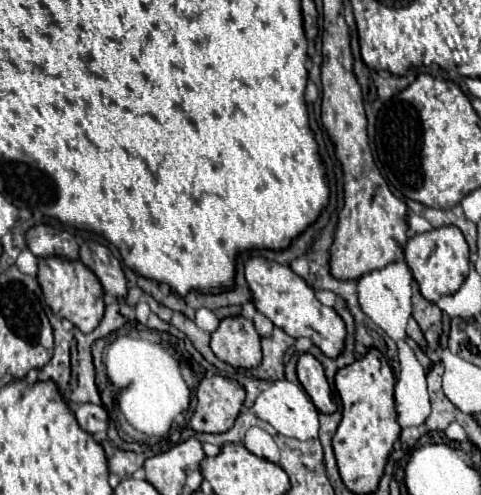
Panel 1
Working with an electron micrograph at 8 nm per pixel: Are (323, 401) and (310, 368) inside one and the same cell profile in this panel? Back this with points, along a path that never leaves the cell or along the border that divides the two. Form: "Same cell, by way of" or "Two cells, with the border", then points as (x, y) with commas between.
Same cell, by way of (323, 385)

